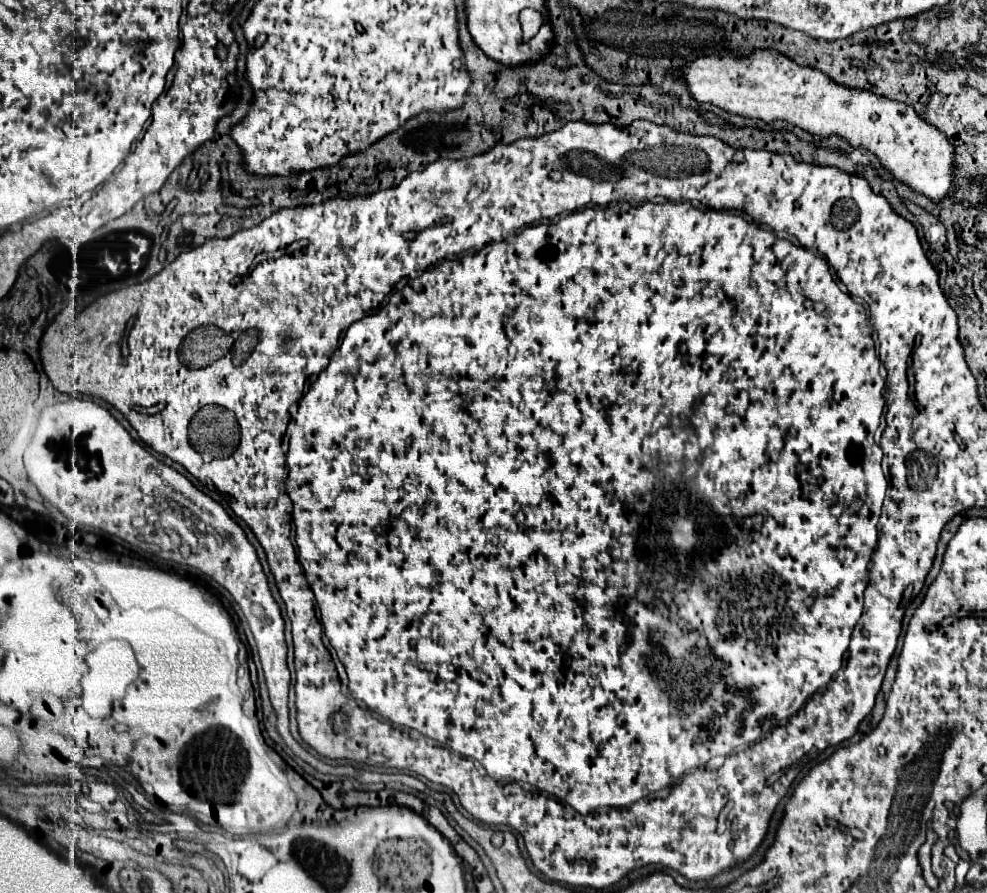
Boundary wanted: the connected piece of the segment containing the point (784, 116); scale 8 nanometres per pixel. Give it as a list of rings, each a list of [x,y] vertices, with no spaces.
[[[719,51],[719,55],[697,57],[683,67],[671,69],[667,75],[677,77],[699,105],[709,103],[727,113],[761,119],[765,123],[781,119],[821,139],[831,135],[843,137],[851,147],[871,151],[893,179],[929,197],[933,203],[941,203],[957,191],[953,183],[953,143],[949,143],[937,127],[917,115],[913,107],[883,99],[883,95],[871,95],[871,91],[839,87],[839,83],[831,83],[821,71],[799,67],[785,55],[779,55],[779,51],[751,51],[751,55],[741,57],[733,51]]]

